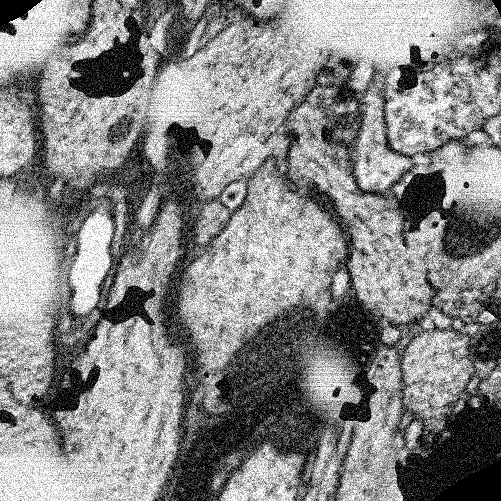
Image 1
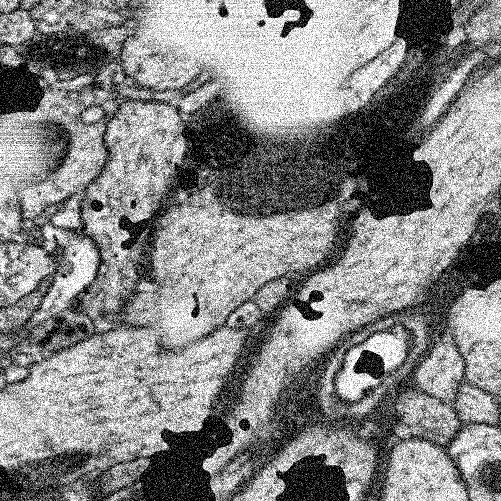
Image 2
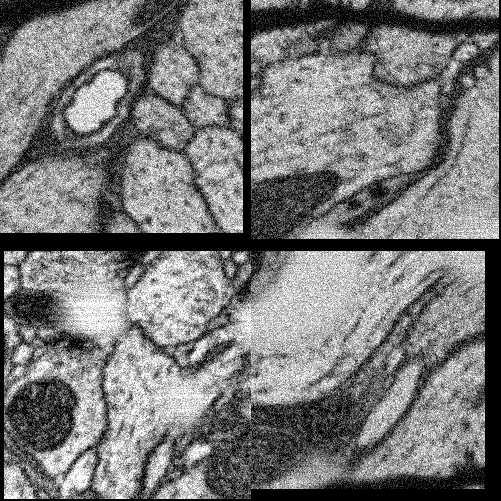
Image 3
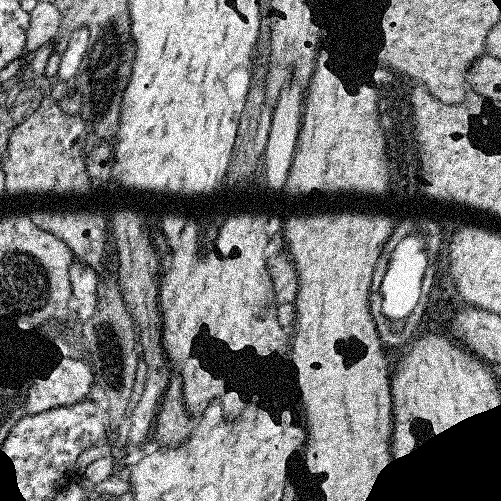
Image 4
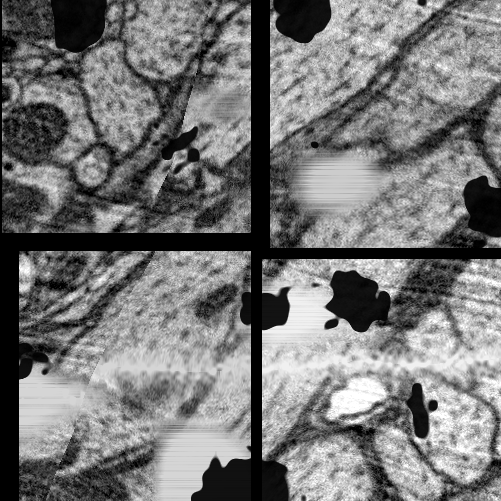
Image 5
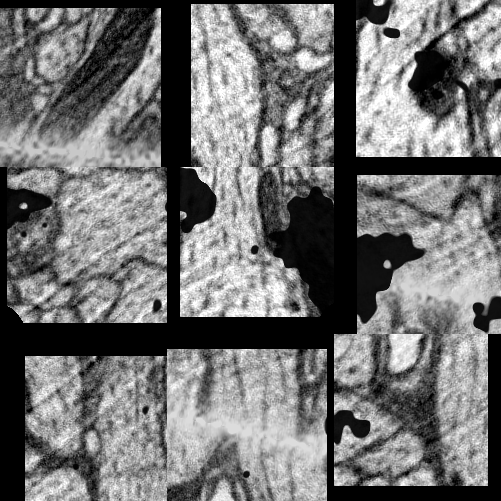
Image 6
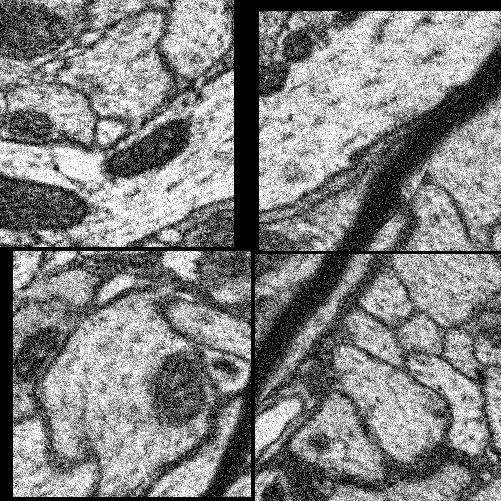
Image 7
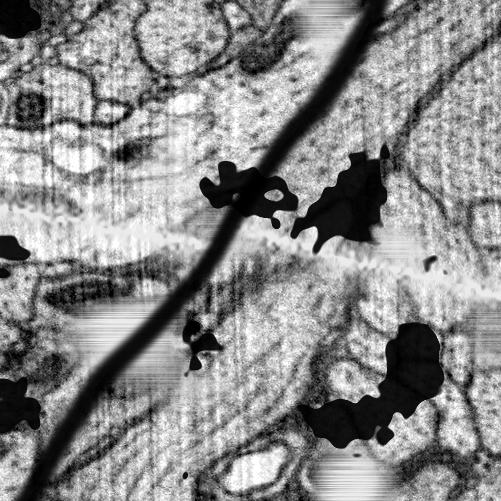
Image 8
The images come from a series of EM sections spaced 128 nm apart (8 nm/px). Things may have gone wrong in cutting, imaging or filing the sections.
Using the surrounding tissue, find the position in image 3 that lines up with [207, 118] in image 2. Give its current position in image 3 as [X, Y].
[208, 383]

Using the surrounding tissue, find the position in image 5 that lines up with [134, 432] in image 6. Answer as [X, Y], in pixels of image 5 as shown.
[396, 112]

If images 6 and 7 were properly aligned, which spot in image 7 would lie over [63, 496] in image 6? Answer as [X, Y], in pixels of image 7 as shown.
[457, 151]

